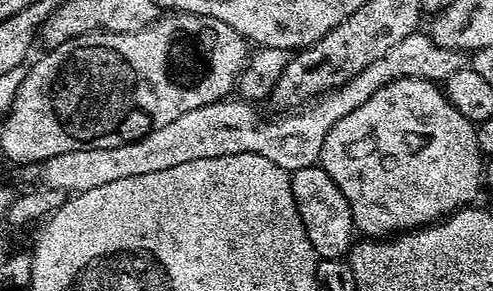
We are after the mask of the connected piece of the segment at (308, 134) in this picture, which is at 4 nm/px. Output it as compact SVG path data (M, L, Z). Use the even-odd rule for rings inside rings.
M419 30L396 42L388 54L360 70L356 78L348 78L344 86L325 92L292 112L275 115L275 120L261 116L253 103L241 98L217 100L208 106L188 110L188 114L180 114L176 122L168 122L168 126L160 126L160 130L152 130L152 134L136 142L112 146L108 150L68 150L68 154L56 154L56 158L43 160L37 167L27 167L25 172L30 180L38 176L37 183L41 187L77 194L96 190L96 186L108 186L108 182L120 182L120 178L140 178L140 174L172 170L172 166L184 166L184 162L196 162L196 158L220 158L228 154L260 154L260 158L276 162L276 166L285 172L304 170L321 161L328 130L332 130L340 118L356 110L356 106L368 102L368 98L376 94L376 90L388 86L388 82L400 78L445 82L467 64L463 53L436 44L425 31Z

